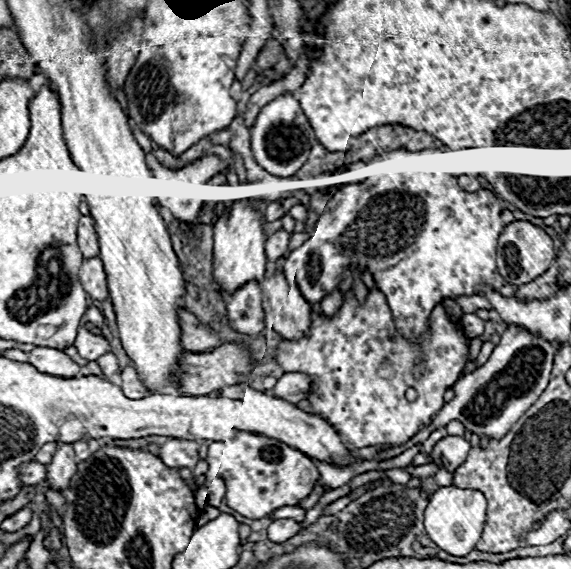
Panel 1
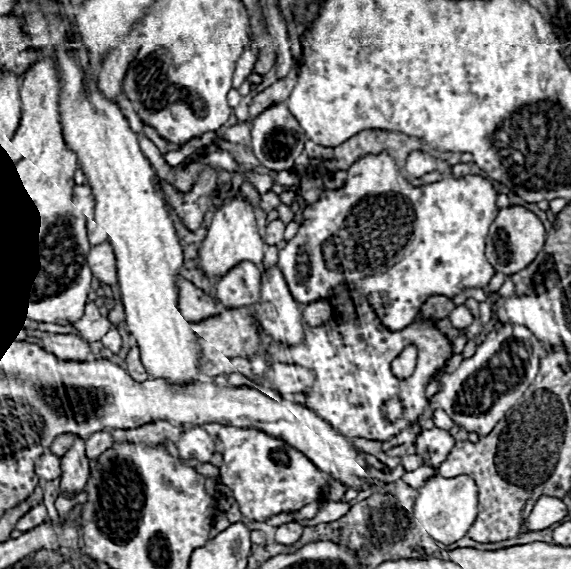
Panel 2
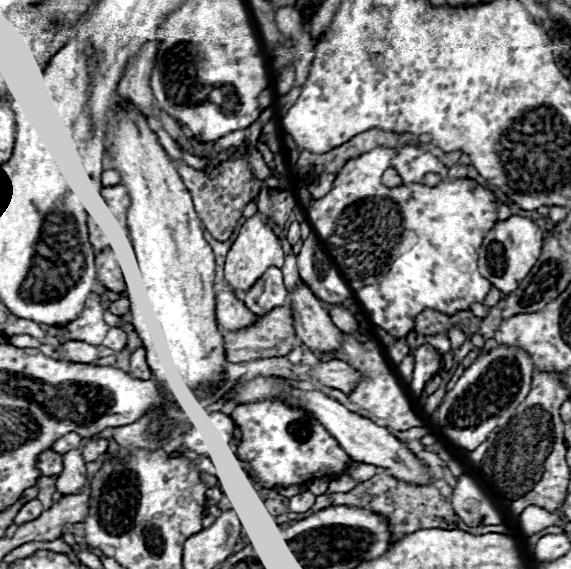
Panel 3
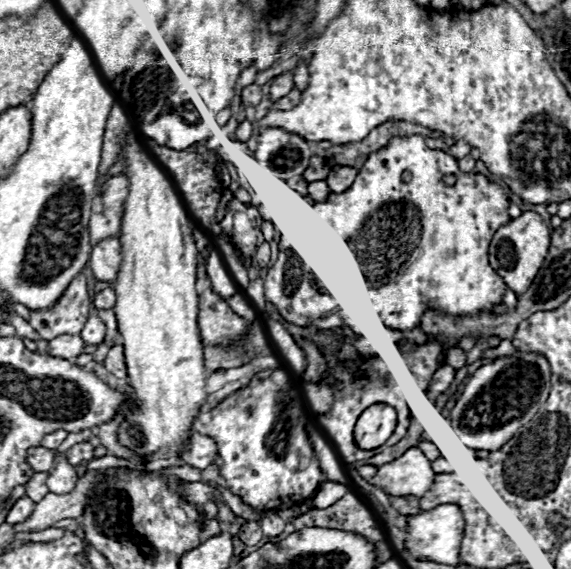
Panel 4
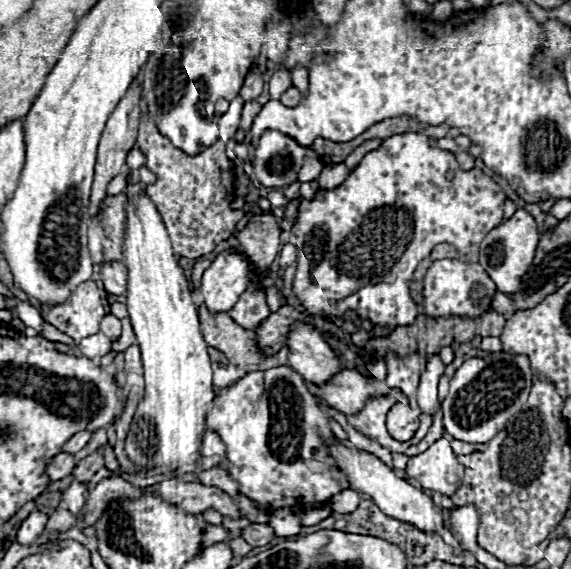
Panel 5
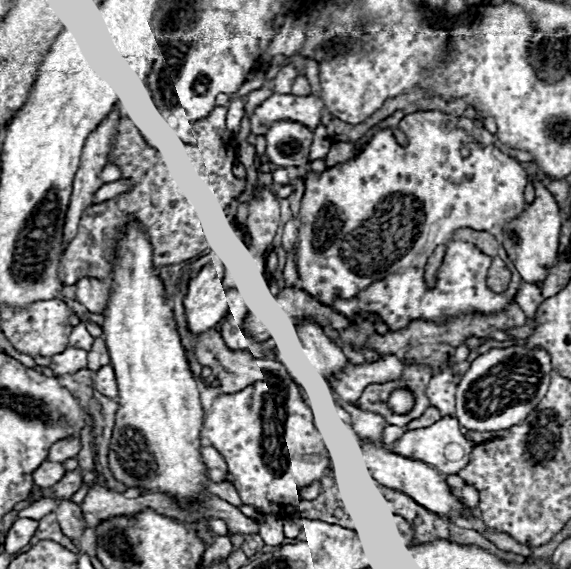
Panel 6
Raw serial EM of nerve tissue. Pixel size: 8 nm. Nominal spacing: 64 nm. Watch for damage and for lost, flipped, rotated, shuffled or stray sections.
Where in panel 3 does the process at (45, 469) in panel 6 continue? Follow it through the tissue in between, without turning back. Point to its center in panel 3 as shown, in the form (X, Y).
(49, 463)

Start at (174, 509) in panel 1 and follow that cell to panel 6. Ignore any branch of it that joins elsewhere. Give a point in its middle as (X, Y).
(152, 555)

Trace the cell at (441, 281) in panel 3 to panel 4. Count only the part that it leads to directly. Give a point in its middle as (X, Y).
(423, 246)

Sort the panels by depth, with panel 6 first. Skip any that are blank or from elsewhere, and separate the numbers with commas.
6, 5, 4, 3, 2, 1

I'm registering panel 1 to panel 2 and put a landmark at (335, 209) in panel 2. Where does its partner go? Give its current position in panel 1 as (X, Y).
(348, 202)

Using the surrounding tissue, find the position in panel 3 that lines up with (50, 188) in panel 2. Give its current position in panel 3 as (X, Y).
(42, 184)

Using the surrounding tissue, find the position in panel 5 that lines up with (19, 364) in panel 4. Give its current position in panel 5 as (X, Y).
(48, 364)

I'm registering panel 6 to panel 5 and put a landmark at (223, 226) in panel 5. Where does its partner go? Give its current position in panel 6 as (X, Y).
(228, 192)

